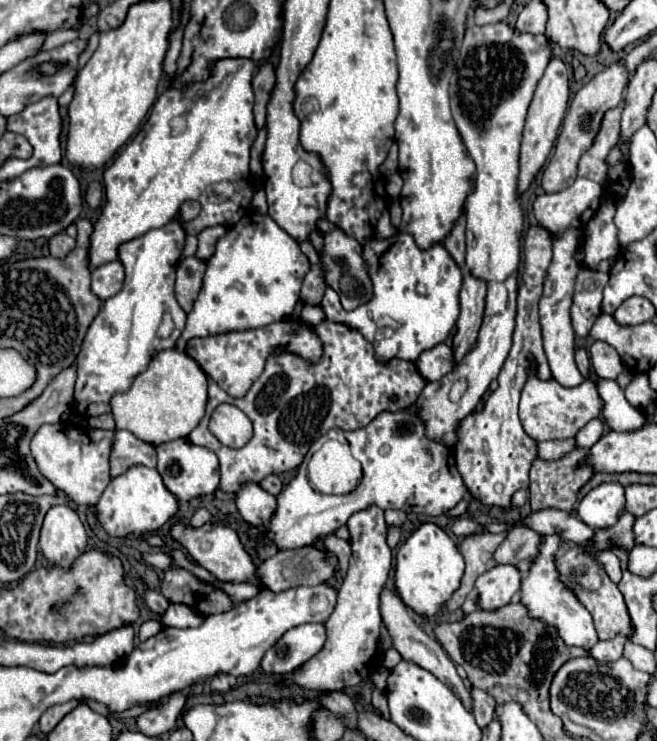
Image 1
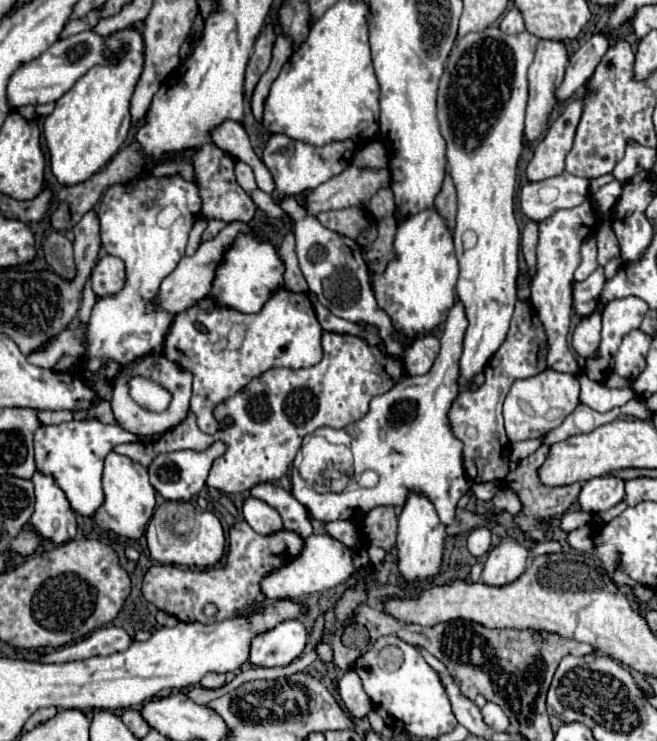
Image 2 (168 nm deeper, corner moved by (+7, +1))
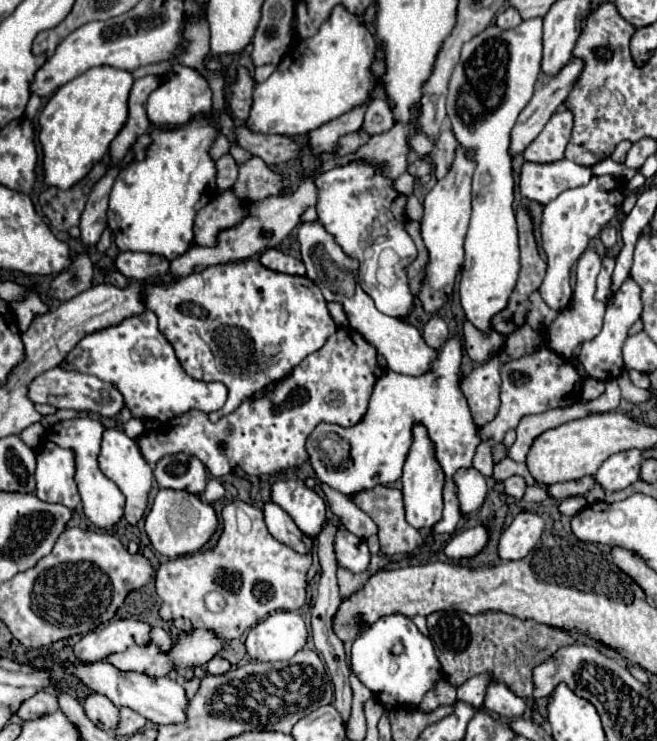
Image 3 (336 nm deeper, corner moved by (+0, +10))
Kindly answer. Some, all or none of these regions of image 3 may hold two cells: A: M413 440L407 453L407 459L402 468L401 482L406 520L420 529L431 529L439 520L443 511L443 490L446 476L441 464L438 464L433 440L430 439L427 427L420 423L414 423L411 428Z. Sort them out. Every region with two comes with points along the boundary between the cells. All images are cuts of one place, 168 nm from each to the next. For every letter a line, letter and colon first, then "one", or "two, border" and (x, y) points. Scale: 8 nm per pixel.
A: one

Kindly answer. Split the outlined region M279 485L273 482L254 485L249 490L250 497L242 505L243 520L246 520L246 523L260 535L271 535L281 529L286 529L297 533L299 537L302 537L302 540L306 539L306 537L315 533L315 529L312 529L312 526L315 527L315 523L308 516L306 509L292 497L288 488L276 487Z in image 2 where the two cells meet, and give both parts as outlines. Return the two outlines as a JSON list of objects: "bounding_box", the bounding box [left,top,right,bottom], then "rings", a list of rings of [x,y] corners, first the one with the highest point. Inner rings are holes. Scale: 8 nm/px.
[{"bounding_box":[250,483,315,539],"rings":[[[258,483],[250,489],[250,496],[260,499],[274,507],[282,517],[283,529],[297,533],[306,539],[315,533],[315,523],[310,519],[306,509],[292,497],[288,488],[282,489],[278,483]]]},{"bounding_box":[242,497,283,535],"rings":[[[248,497],[242,505],[243,520],[260,535],[271,535],[283,529],[283,522],[280,513],[268,505],[268,503]]]}]

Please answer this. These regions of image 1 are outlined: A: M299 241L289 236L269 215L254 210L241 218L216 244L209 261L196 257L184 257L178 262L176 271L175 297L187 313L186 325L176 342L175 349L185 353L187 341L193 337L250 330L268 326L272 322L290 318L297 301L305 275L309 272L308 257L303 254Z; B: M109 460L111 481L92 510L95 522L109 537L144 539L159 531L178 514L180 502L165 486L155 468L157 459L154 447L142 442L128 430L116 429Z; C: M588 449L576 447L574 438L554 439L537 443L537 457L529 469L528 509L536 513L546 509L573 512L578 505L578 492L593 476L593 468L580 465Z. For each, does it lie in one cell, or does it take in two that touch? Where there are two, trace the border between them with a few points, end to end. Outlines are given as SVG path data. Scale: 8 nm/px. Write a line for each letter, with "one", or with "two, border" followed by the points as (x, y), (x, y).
A: two, border (207, 261), (198, 294), (188, 313)
B: two, border (154, 468), (139, 463), (127, 467), (121, 473), (111, 478)
C: two, border (575, 448), (570, 449), (556, 459), (538, 459)

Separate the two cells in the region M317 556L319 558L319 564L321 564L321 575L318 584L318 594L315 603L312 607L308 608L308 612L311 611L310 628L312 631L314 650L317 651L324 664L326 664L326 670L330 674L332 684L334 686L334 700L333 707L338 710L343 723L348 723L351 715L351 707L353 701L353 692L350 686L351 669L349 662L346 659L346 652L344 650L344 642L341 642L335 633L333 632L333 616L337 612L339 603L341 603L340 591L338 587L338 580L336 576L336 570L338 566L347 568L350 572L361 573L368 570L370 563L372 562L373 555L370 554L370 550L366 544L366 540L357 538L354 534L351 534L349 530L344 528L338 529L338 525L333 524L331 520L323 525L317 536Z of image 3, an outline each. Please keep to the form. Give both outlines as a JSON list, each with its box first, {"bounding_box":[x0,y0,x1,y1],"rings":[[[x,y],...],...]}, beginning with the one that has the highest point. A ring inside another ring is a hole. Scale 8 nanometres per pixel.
[{"bounding_box":[308,520,353,723],"rings":[[[331,520],[323,525],[322,530],[320,530],[317,536],[317,556],[319,558],[319,564],[321,564],[321,575],[318,584],[318,594],[315,603],[312,607],[308,608],[308,612],[311,611],[311,617],[308,616],[310,620],[310,628],[312,631],[314,650],[317,651],[321,659],[323,659],[324,664],[326,664],[326,670],[330,674],[332,684],[334,686],[334,700],[333,707],[338,710],[343,723],[348,723],[351,715],[351,707],[353,701],[353,692],[350,686],[350,675],[351,669],[349,662],[346,659],[346,652],[344,650],[344,642],[341,642],[335,633],[333,632],[333,616],[337,612],[339,603],[341,603],[340,591],[338,587],[338,580],[336,576],[336,570],[338,570],[338,563],[334,551],[336,534],[338,531],[338,525],[333,524]]]},{"bounding_box":[334,528,373,572],"rings":[[[344,528],[337,531],[334,551],[338,566],[347,568],[350,572],[365,572],[372,562],[373,555],[370,554],[366,540],[357,538]]]}]

